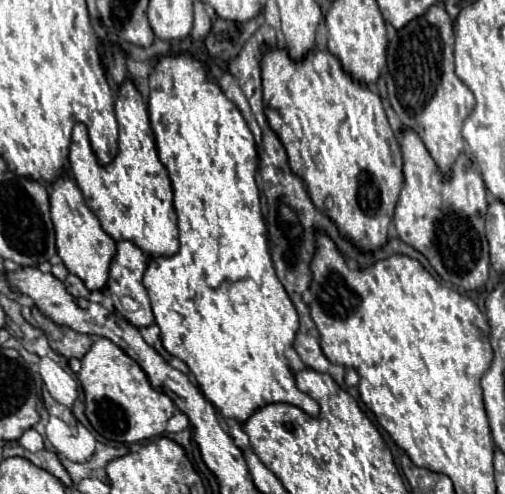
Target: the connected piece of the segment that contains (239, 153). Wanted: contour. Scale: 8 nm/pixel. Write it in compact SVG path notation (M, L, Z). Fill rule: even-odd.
M178 52L174 56L162 56L158 58L154 72L148 78L148 86L150 86L150 98L148 98L148 116L150 116L150 126L154 130L154 138L156 138L156 148L158 148L158 156L160 162L166 166L170 180L172 180L172 190L174 190L174 208L176 208L177 226L180 228L180 250L174 256L152 256L148 258L148 268L144 272L144 286L148 290L150 302L152 302L152 312L156 318L156 324L160 326L160 336L162 336L162 344L164 348L180 358L182 362L188 364L188 368L192 370L192 374L198 380L198 386L202 390L202 394L220 410L220 414L224 418L234 418L238 422L244 422L252 412L256 412L258 408L266 406L268 402L288 402L294 404L298 408L302 408L306 414L316 416L320 412L320 406L316 404L316 400L312 400L308 394L300 392L296 388L296 382L292 378L292 370L288 368L288 360L284 356L284 350L292 346L296 330L298 330L298 314L296 308L292 304L292 300L288 298L284 286L280 284L274 266L272 266L272 258L268 252L268 238L266 238L266 224L260 212L260 190L256 184L256 168L258 168L258 152L256 152L256 144L254 144L254 136L244 120L244 116L240 114L240 110L236 108L236 104L232 100L226 98L226 94L222 92L222 88L216 82L208 80L208 68L204 62L196 60L194 56L186 54L186 52Z

